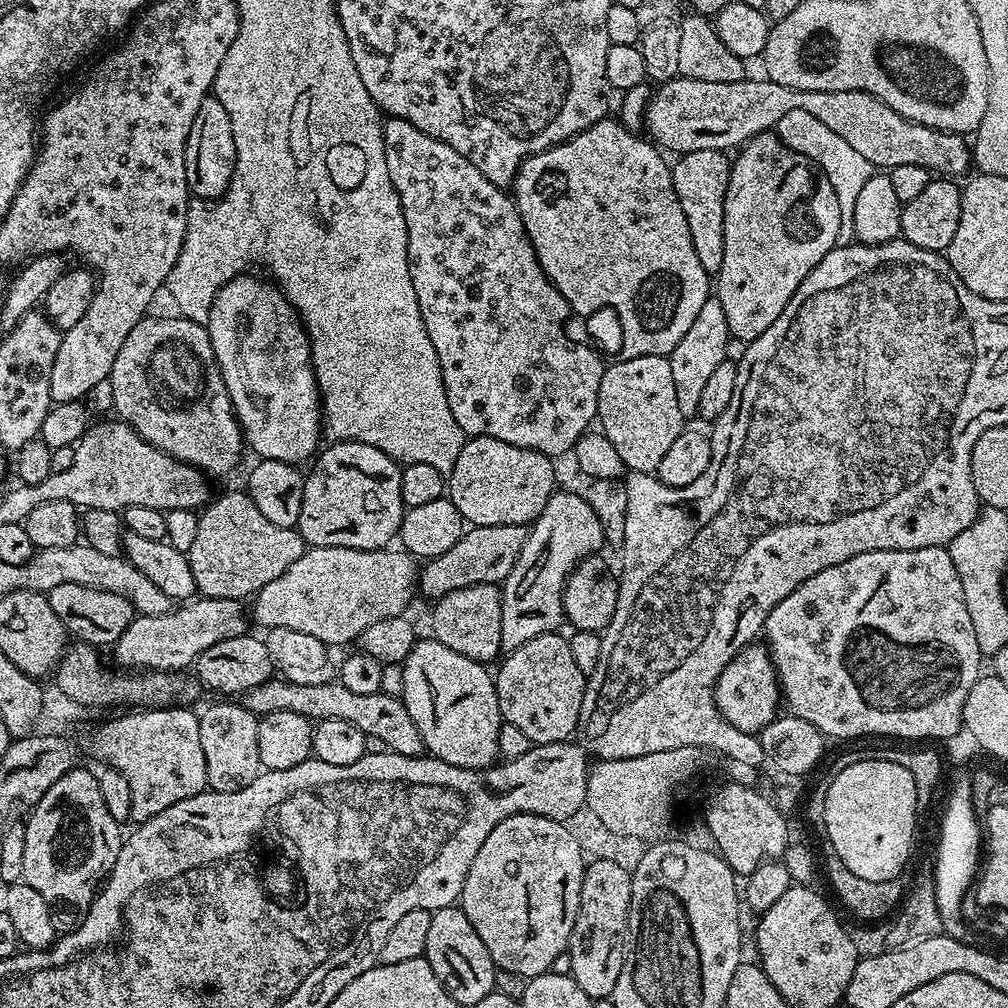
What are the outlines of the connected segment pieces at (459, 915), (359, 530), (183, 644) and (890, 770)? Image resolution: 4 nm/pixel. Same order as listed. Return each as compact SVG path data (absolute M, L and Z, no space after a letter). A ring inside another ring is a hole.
M459 906L437 908L432 913L423 957L434 970L438 982L442 982L446 991L462 1006L475 1006L496 987L498 969L490 958L490 950L486 950L482 938L478 938L478 930L470 926L470 918L466 918Z
M357 440L329 443L329 448L315 457L312 469L307 469L302 494L302 514L298 514L296 528L305 545L314 548L353 548L378 550L387 548L397 539L400 523L405 514L402 502L401 465L390 454Z
M205 596L181 603L166 614L137 615L127 630L116 640L115 663L120 666L131 666L136 670L161 672L191 669L202 654L202 650L210 650L210 646L226 642L226 638L249 635L250 616L244 606L239 600Z
M864 761L854 766L846 766L830 782L825 800L825 830L823 835L827 843L834 846L838 858L846 862L846 870L866 878L866 882L886 882L897 879L900 871L908 864L908 855L912 852L912 839L916 836L916 795L914 778L906 766L895 762Z

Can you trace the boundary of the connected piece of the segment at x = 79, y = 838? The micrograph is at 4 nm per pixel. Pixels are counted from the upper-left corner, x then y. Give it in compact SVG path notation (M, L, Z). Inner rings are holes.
M83 766L71 768L66 775L58 778L58 782L54 782L54 786L50 786L50 790L46 790L42 794L42 798L29 812L32 813L29 814L28 820L26 819L26 823L24 824L25 850L23 851L22 867L24 871L23 883L29 884L34 890L38 890L38 894L42 894L42 898L46 898L49 906L55 906L57 909L60 907L86 910L92 904L92 899L96 896L98 885L111 873L114 862L120 853L120 845L122 843L122 832L120 836L120 828L122 828L121 821L110 818L110 810L106 810L106 802L102 802L102 793L98 791L95 771L89 770L89 772L87 772Z

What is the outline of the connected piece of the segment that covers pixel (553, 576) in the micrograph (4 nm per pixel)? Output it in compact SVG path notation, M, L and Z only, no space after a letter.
M579 491L552 493L542 514L529 527L526 546L522 546L514 570L502 581L501 653L518 650L518 646L530 642L530 638L557 631L559 624L565 623L564 584L568 576L580 561L599 553L605 544L602 522L598 522L598 514L594 514Z

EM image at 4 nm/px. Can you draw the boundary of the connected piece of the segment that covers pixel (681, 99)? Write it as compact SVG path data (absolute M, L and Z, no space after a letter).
M676 76L675 79L661 83L659 87L653 91L651 100L648 101L648 118L646 121L647 131L650 133L651 139L655 141L661 149L676 152L675 154L683 154L693 152L694 150L736 150L748 143L753 136L757 136L760 132L766 132L775 129L776 124L786 114L794 111L802 111L806 114L814 114L814 118L818 118L818 122L823 122L824 125L830 126L830 130L834 130L834 134L839 134L853 150L858 150L858 154L862 154L862 158L866 158L866 162L872 164L873 169L891 170L894 166L922 166L927 172L939 174L944 178L960 178L960 175L969 167L973 167L974 161L972 158L972 150L967 140L959 132L947 132L946 130L938 130L930 126L922 126L918 122L910 122L910 118L902 118L902 114L898 114L898 110L890 110L890 106L886 106L886 102L882 102L877 96L873 96L870 92L859 92L858 90L814 90L813 92L796 92L790 86L778 86L778 82L767 78L759 78L760 80L751 80L745 78L742 80L695 80L689 76Z

